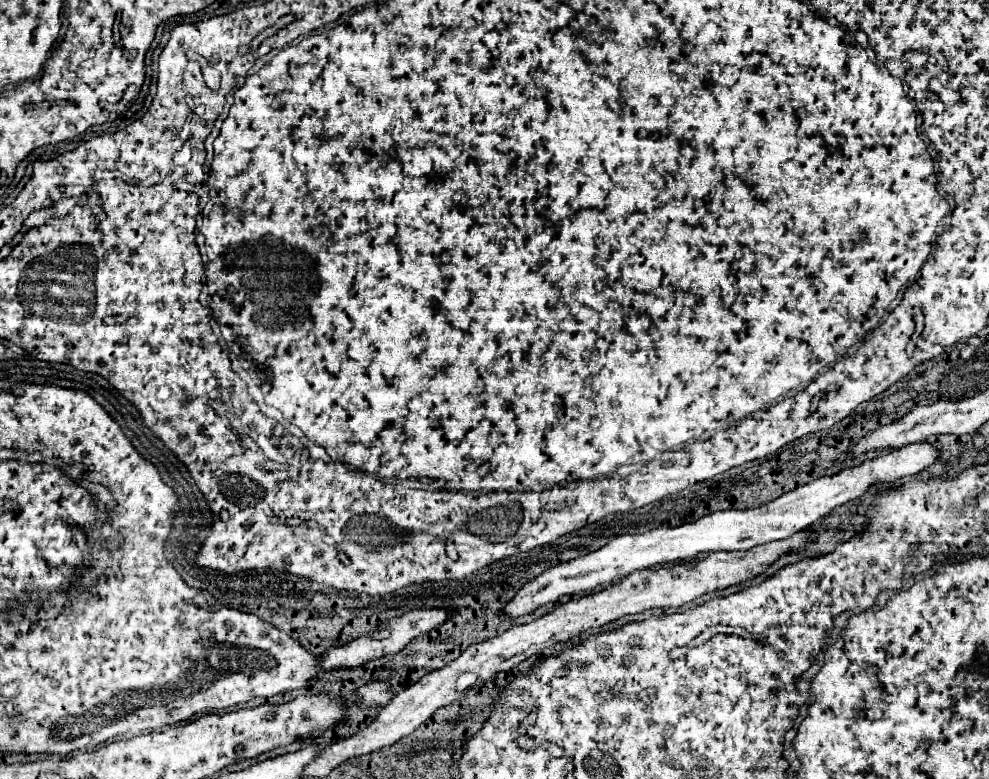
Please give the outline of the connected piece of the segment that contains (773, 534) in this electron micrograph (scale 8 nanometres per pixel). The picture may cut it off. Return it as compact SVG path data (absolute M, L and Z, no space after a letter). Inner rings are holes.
M920 442L920 444L910 444L900 450L890 450L884 456L872 458L862 462L860 466L854 468L844 468L834 476L824 476L818 480L812 480L804 486L794 488L788 494L782 494L774 502L754 508L754 510L724 510L724 512L714 512L708 514L696 522L682 524L676 528L654 528L644 534L624 534L612 540L610 544L602 546L596 552L590 552L586 556L578 556L570 562L556 564L542 572L538 578L528 582L518 590L518 594L504 606L500 612L500 620L518 620L522 616L532 614L534 610L558 602L562 596L574 596L574 594L584 594L586 590L594 590L596 586L610 584L614 580L626 578L628 574L636 570L646 570L652 566L664 566L670 562L688 562L694 556L700 554L710 554L718 550L744 550L744 548L754 548L760 544L768 544L772 540L788 538L796 532L806 530L810 524L816 520L822 520L828 512L834 508L862 496L866 488L874 482L892 482L898 478L914 476L920 470L928 468L934 460L938 458L938 448Z

